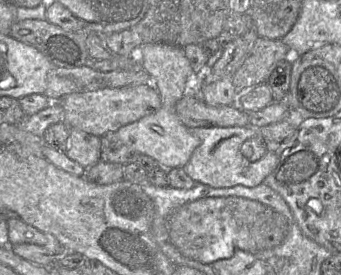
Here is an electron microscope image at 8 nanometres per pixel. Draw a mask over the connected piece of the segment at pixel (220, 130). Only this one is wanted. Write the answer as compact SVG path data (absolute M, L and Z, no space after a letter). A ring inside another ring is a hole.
M234 126L234 127L202 127L190 129L195 132L195 135L200 139L200 145L194 150L188 163L183 167L186 174L196 183L204 184L214 188L229 188L236 185L247 187L256 187L263 183L264 179L276 168L278 164L277 155L273 151L267 151L264 156L255 161L250 162L244 157L241 151L243 143L255 138L259 135L263 138L260 132L261 127L252 126Z

